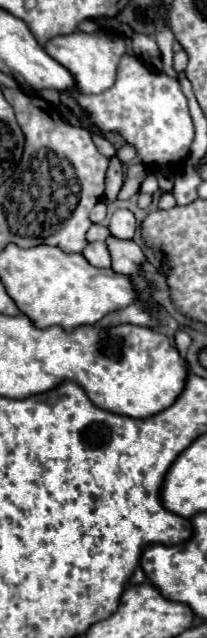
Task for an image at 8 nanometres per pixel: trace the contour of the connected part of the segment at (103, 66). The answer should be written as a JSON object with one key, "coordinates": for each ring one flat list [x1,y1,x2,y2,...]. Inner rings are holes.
{"coordinates":[[103,28,97,32,71,32,65,36,55,36,45,44,45,52,63,64,77,82,77,88,85,94,101,94,113,86,119,58,125,54,125,42,121,36,115,36]]}

